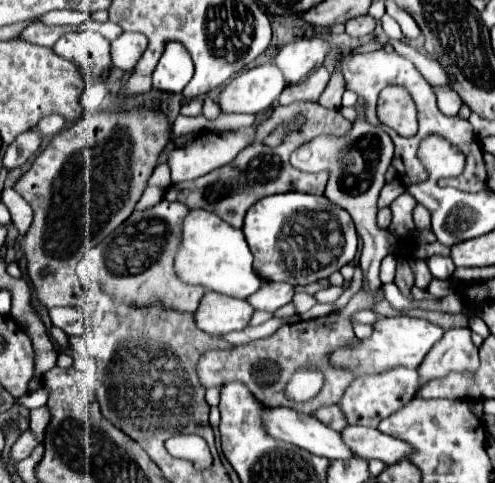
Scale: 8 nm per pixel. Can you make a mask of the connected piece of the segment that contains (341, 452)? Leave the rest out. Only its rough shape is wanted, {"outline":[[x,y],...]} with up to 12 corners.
{"outline":[[262,406],[268,436],[330,460],[354,456],[340,432],[292,408]]}

